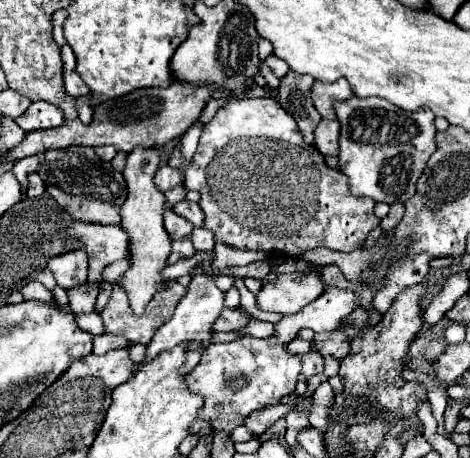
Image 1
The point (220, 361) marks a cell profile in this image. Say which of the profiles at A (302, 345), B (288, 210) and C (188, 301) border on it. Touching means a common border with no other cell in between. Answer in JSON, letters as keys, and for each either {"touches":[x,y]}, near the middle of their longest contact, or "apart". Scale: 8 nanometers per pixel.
{"A":{"touches":[292,352]},"B":"apart","C":{"touches":[199,359]}}

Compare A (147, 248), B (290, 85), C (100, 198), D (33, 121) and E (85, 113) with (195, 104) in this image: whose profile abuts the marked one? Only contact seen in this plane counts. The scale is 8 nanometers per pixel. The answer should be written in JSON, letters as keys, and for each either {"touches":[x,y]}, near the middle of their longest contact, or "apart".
{"A":{"touches":[144,145]},"B":"apart","C":{"touches":[68,146]},"D":{"touches":[45,129]},"E":{"touches":[91,119]}}

